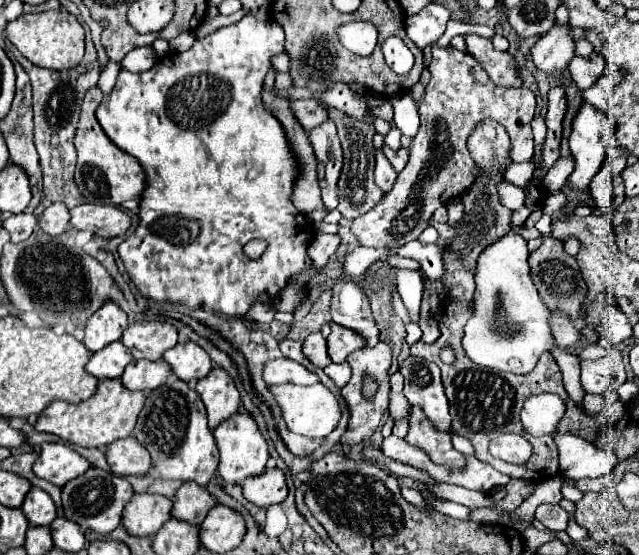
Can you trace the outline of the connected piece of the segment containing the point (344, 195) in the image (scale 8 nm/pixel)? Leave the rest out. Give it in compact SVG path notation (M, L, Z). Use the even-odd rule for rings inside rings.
M329 109L329 119L337 125L337 133L343 147L343 169L339 177L339 211L345 219L355 219L369 209L373 209L379 199L383 197L383 191L373 181L373 167L375 167L375 147L373 147L373 135L377 133L375 127L363 119L349 117L345 111Z

